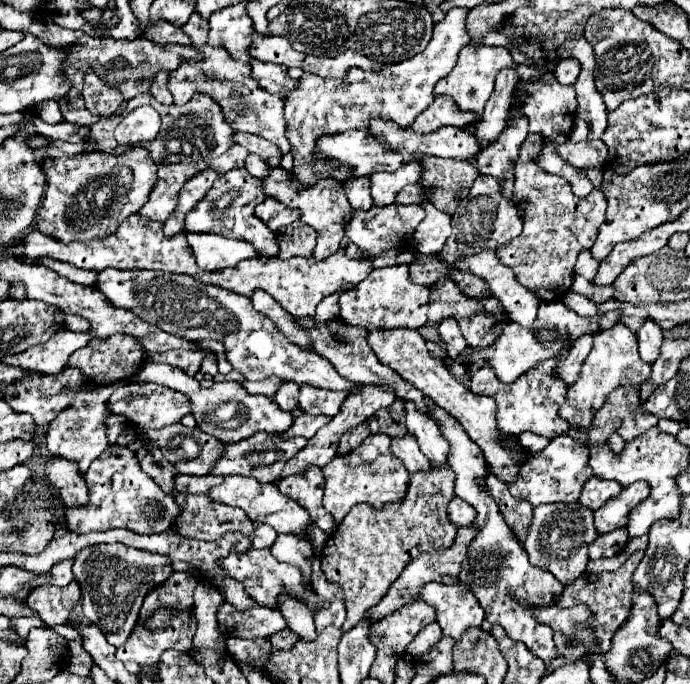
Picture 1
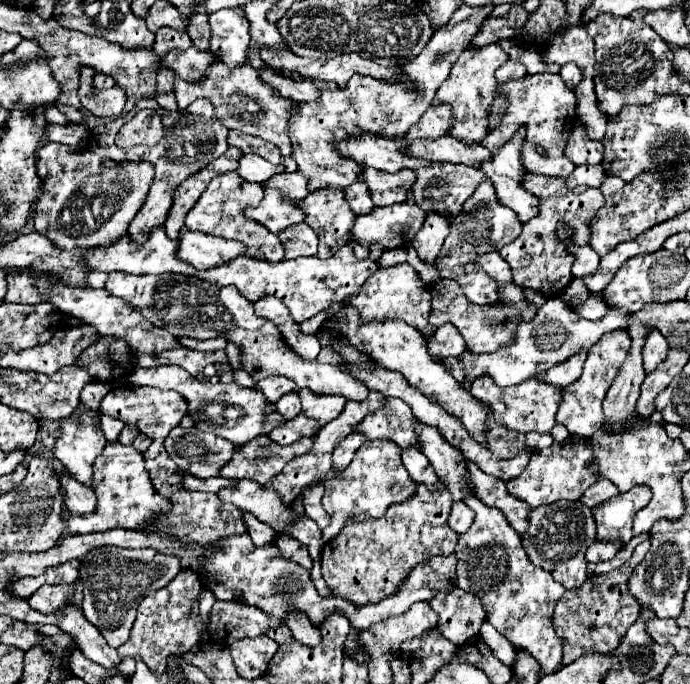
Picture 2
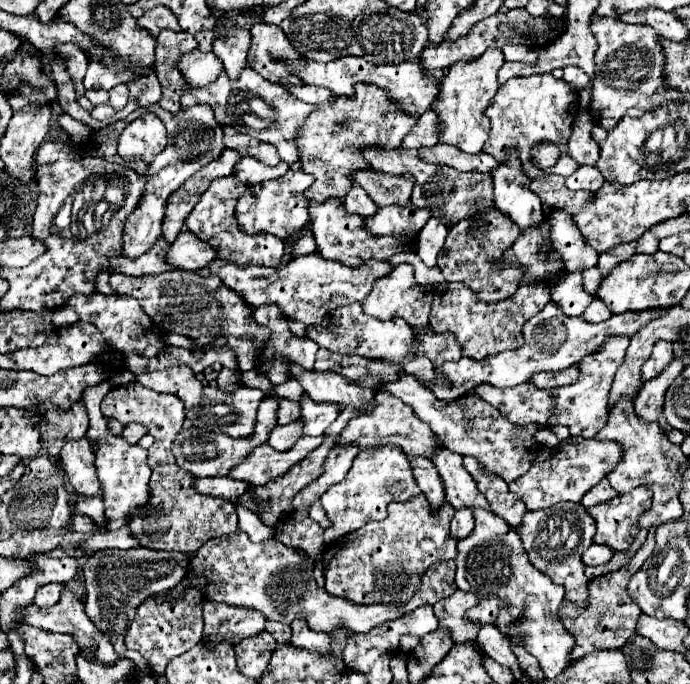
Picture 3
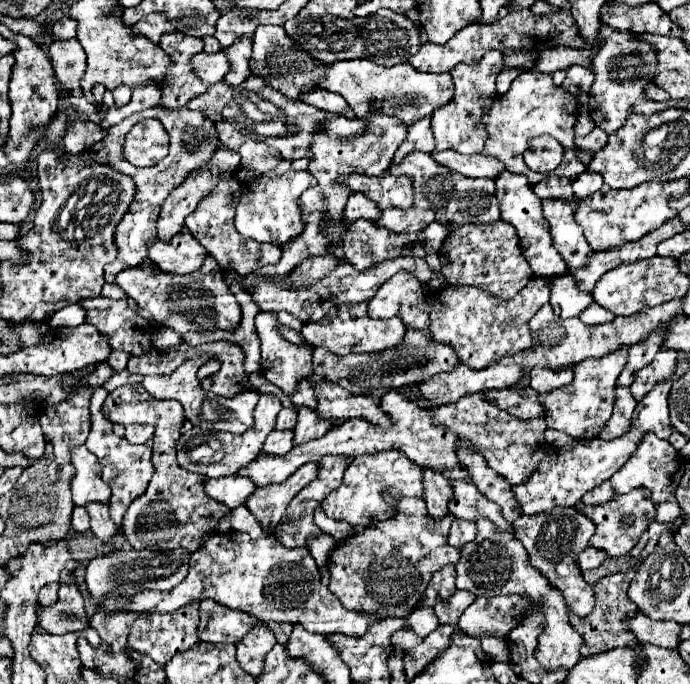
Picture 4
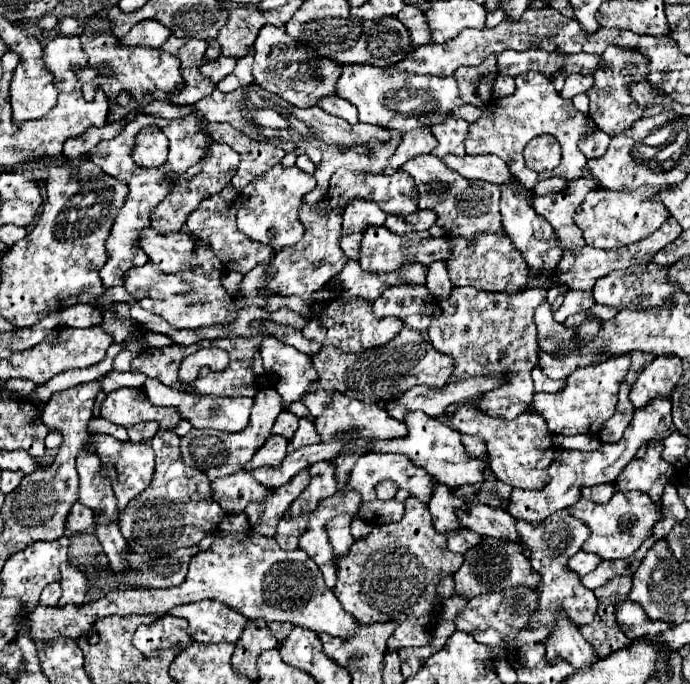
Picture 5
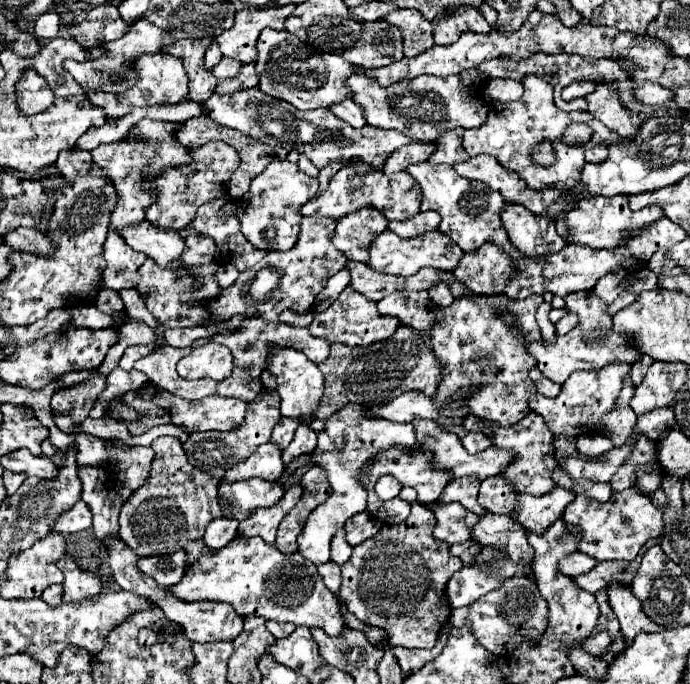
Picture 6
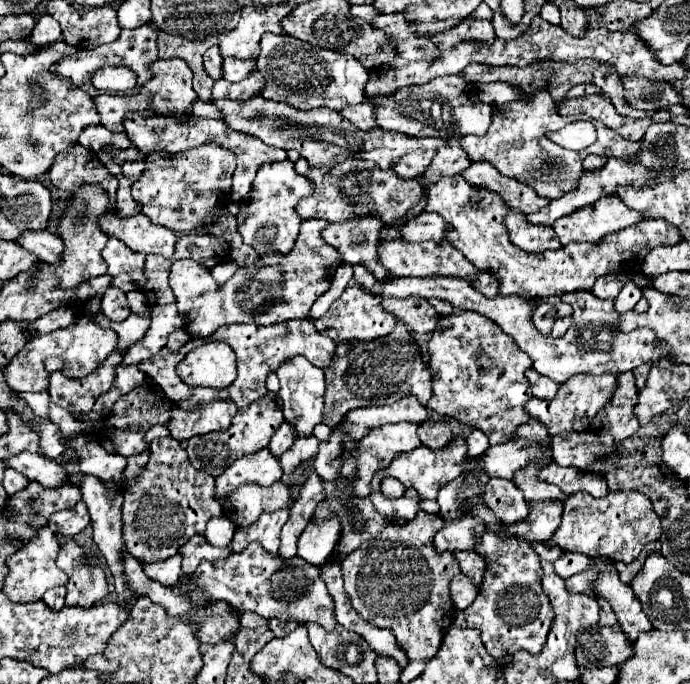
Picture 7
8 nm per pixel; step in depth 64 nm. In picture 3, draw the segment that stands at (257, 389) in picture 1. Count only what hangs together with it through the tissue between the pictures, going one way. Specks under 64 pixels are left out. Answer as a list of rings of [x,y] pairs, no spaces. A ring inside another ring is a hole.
[[[290,378],[290,380],[282,382],[282,384],[274,384],[274,386],[272,386],[272,396],[274,396],[276,400],[282,400],[282,398],[298,400],[298,396],[302,396],[302,394],[304,394],[304,390],[300,388],[300,382],[294,380],[294,378]]]

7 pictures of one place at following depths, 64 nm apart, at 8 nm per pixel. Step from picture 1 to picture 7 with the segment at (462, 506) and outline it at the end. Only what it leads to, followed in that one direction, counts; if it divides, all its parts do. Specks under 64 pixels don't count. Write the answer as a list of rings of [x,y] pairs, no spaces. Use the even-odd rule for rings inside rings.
[[[470,548],[470,550],[464,550],[464,552],[454,552],[454,556],[460,562],[460,570],[464,574],[468,574],[468,576],[472,574],[472,580],[476,580],[476,582],[482,580],[486,564],[484,564],[484,558],[476,550]]]

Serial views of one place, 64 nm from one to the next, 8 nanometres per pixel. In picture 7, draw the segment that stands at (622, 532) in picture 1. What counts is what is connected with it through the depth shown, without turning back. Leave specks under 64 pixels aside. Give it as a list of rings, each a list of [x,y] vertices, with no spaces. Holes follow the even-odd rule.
[[[564,554],[560,556],[556,562],[554,562],[554,568],[556,568],[556,574],[560,578],[570,578],[574,574],[580,574],[580,572],[586,572],[590,568],[590,558],[584,556],[584,554]]]

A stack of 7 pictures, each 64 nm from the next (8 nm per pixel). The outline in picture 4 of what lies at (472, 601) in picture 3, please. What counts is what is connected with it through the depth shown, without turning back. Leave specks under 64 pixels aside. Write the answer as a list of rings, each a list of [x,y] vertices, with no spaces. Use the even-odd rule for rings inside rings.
[[[456,590],[452,598],[448,598],[446,602],[436,604],[434,612],[436,612],[440,624],[450,624],[450,626],[454,626],[460,632],[458,620],[462,616],[462,612],[468,608],[468,604],[472,604],[472,600],[474,600],[474,594],[464,592],[464,590]]]

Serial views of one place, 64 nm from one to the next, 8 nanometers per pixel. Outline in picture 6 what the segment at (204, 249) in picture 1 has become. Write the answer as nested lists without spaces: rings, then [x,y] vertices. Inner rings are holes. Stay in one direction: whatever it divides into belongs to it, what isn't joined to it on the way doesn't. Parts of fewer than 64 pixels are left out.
[[[148,222],[138,224],[136,228],[124,228],[120,230],[120,234],[130,248],[144,252],[152,260],[156,260],[160,268],[174,264],[186,250],[186,240],[180,236],[180,232],[156,228]]]

